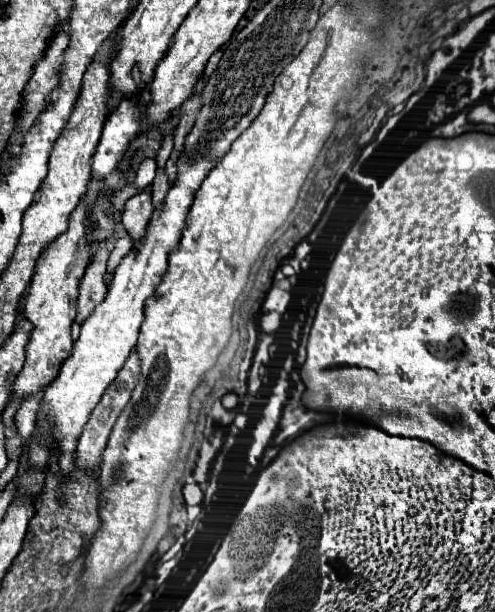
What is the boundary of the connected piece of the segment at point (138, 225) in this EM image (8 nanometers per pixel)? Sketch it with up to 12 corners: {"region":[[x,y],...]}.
{"region":[[148,189],[126,201],[122,223],[134,241],[142,237],[150,215]]}

